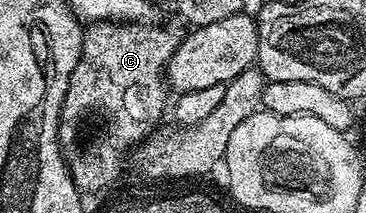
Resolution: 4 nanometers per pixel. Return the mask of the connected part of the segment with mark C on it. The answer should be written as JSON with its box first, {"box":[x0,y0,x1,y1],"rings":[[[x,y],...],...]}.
{"box":[57,20,182,192],"rings":[[[102,20],[84,27],[79,64],[75,64],[75,72],[71,72],[67,96],[63,96],[61,105],[57,143],[61,146],[61,155],[65,158],[65,166],[69,169],[73,183],[82,192],[105,190],[120,176],[125,166],[125,149],[144,142],[162,125],[161,117],[164,114],[166,117],[167,103],[170,101],[170,91],[163,75],[182,40],[182,27],[140,26],[137,22],[117,21],[121,20]]]}

